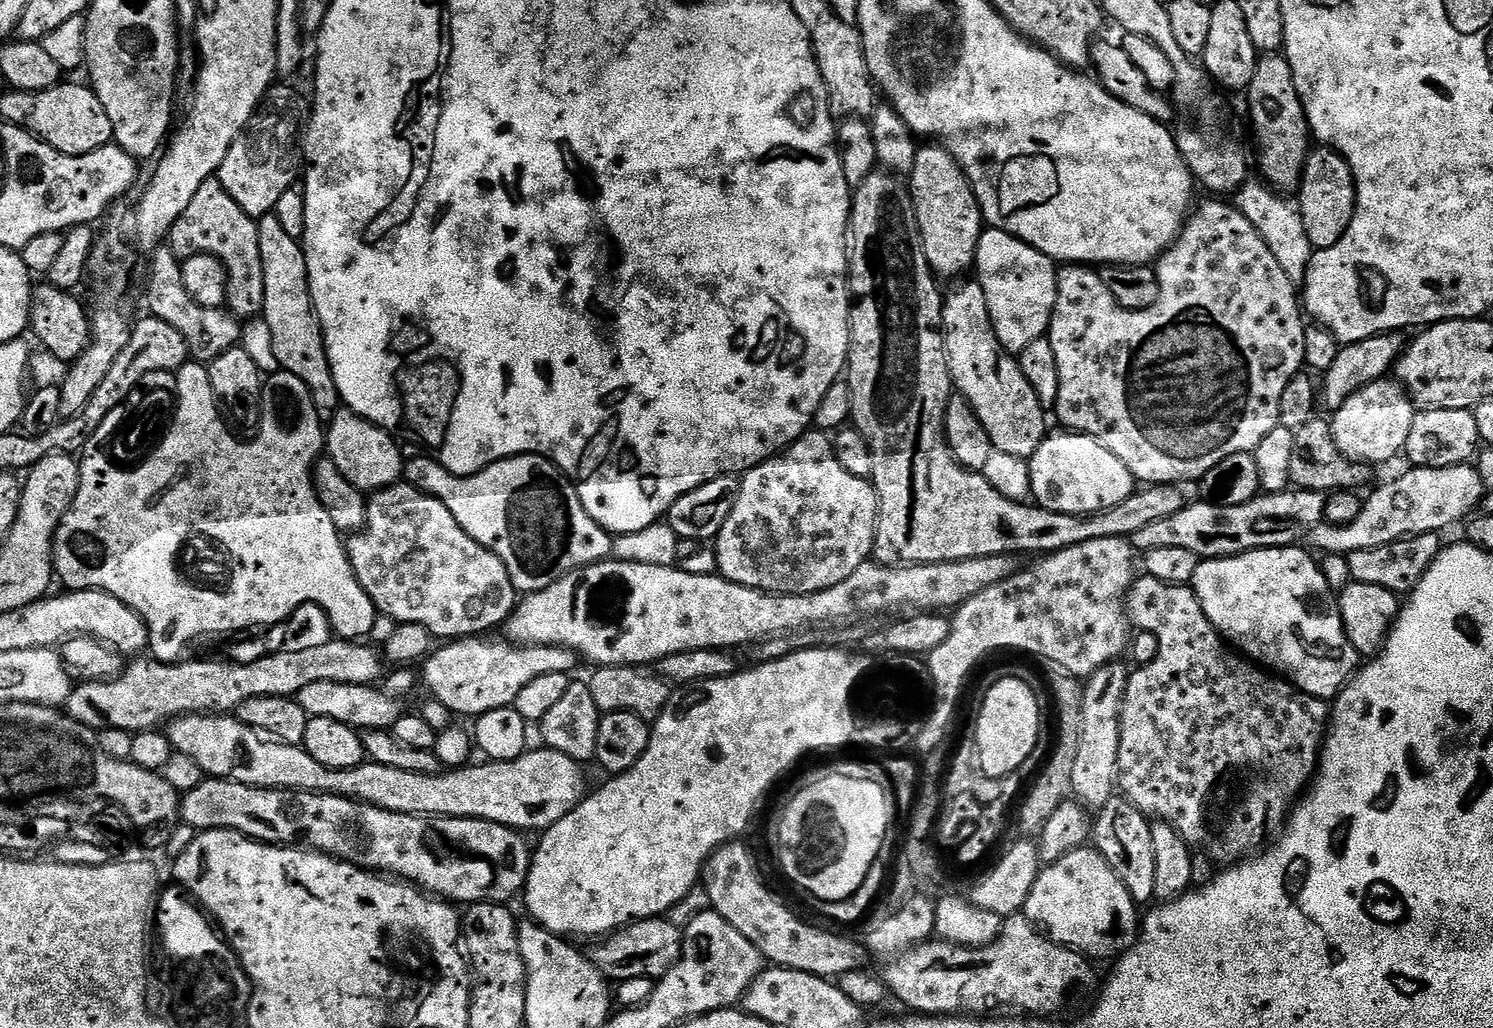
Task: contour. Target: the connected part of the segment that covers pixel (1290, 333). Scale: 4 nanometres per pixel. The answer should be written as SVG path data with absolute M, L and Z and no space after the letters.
M1220 198L1208 199L1212 200L1206 201L1205 204L1197 203L1195 207L1189 211L1188 218L1185 220L1183 228L1180 229L1179 234L1176 236L1176 241L1173 242L1171 246L1160 255L1160 259L1156 261L1154 267L1156 277L1158 278L1158 298L1154 302L1154 306L1150 306L1146 310L1142 310L1141 312L1127 312L1126 309L1118 307L1110 294L1110 290L1106 290L1106 286L1100 280L1099 271L1093 270L1091 267L1064 266L1056 273L1056 301L1052 307L1052 321L1046 333L1046 338L1050 342L1050 346L1054 346L1054 362L1058 362L1058 398L1056 399L1054 415L1060 419L1059 427L1061 429L1094 438L1103 448L1110 450L1110 454L1114 454L1114 458L1118 458L1118 462L1122 462L1122 466L1126 466L1126 470L1130 470L1132 477L1144 486L1151 486L1153 484L1175 484L1180 486L1183 485L1183 480L1196 482L1199 481L1201 476L1206 474L1206 470L1210 470L1210 466L1224 464L1228 462L1231 456L1240 458L1245 454L1255 453L1258 442L1262 442L1262 438L1266 438L1266 434L1270 434L1270 430L1274 430L1278 427L1279 402L1282 399L1283 391L1286 390L1287 384L1304 368L1304 330L1306 320L1302 315L1301 305L1298 303L1297 285L1287 276L1285 270L1282 270L1282 266L1278 264L1277 259L1274 258L1274 254L1267 248L1267 244L1263 238L1260 237L1258 230L1254 228L1250 221L1248 221L1236 207Z

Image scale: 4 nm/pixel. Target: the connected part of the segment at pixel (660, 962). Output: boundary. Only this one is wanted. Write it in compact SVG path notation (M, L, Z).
M651 916L645 920L635 920L625 928L617 928L597 944L600 945L590 952L590 959L605 980L619 982L630 978L646 978L655 982L679 962L684 934L681 925L670 922L664 916Z

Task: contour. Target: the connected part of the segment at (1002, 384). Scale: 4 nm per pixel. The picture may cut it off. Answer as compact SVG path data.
M979 282L964 284L945 295L940 309L939 331L944 338L944 357L955 391L978 414L993 449L1028 460L1044 441L1045 409L1041 408L1019 363L1003 351L992 329L986 294Z

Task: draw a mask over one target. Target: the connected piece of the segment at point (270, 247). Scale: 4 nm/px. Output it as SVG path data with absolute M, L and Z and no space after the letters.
M275 214L259 217L258 223L258 246L262 250L264 275L262 320L268 323L268 332L272 335L272 352L283 371L306 382L321 421L327 422L338 410L341 398L328 365L320 322L312 308L308 267L301 241L290 238L290 234L282 230L282 222L278 222Z

